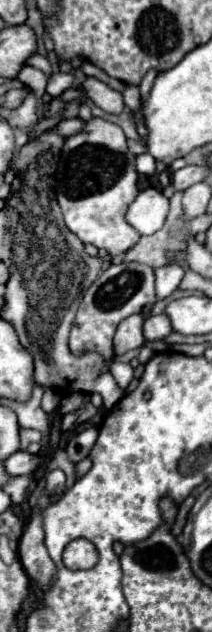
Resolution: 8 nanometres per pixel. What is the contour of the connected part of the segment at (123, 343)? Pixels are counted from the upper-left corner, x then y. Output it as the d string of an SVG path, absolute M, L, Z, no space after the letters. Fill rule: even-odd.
M132 314L118 324L113 338L114 354L122 355L124 352L140 348L144 344L142 322L144 322L144 318L140 314Z

